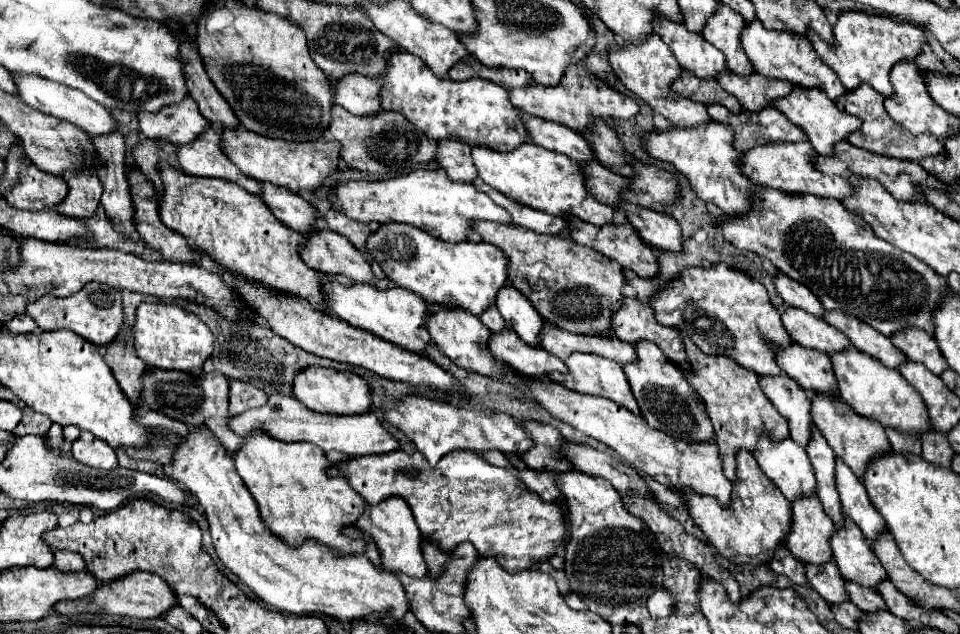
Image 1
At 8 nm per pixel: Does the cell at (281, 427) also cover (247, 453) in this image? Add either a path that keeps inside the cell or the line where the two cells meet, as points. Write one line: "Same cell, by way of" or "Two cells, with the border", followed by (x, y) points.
Two cells, with the border (243, 437), (246, 437), (254, 428), (261, 428), (270, 436), (280, 439), (282, 440), (282, 442), (311, 442), (312, 444), (319, 446), (326, 453)

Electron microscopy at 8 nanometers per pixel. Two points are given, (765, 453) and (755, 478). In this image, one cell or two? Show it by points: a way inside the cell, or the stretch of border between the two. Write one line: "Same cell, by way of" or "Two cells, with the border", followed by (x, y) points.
Two cells, with the border (753, 452), (754, 458), (762, 472), (772, 480), (775, 487), (778, 487), (778, 490), (782, 492), (786, 500), (789, 500), (791, 503)

